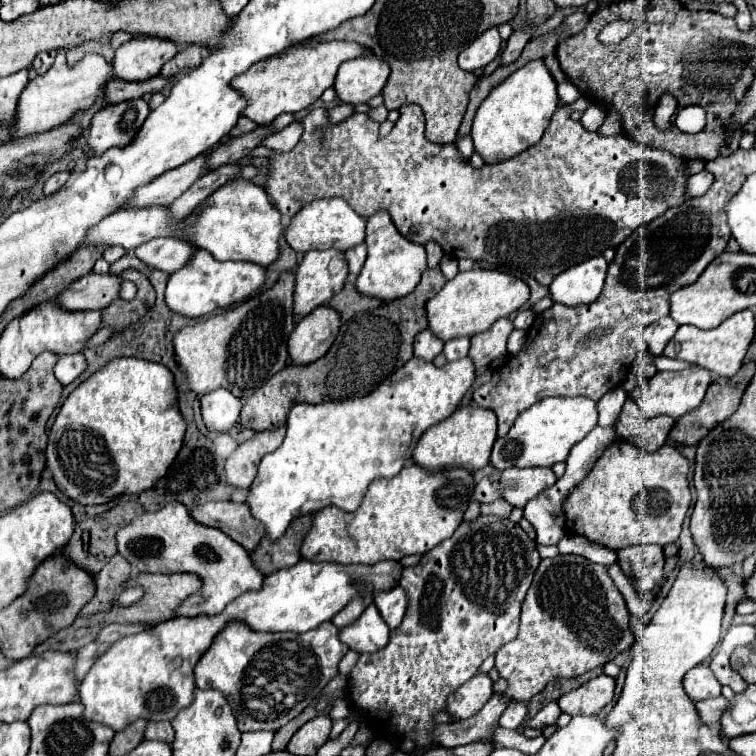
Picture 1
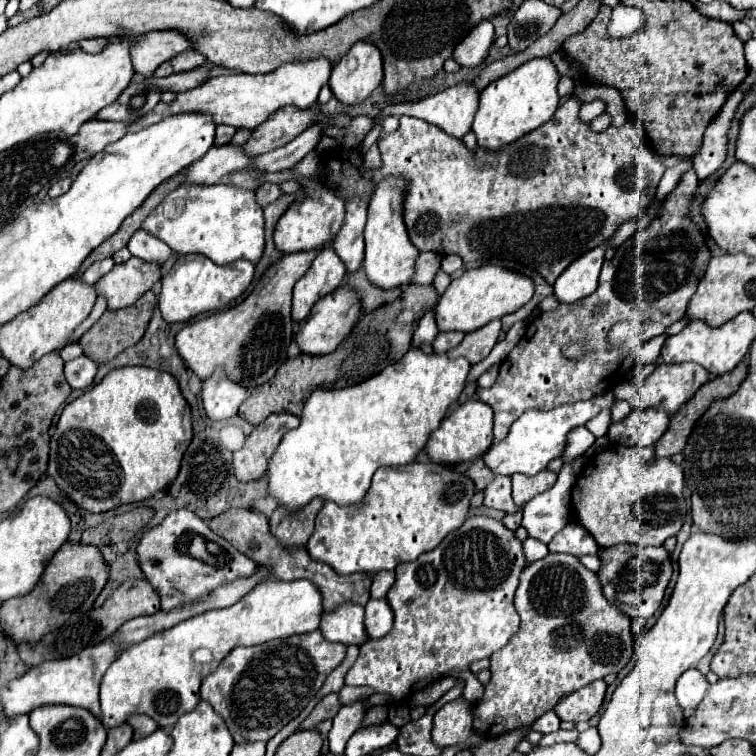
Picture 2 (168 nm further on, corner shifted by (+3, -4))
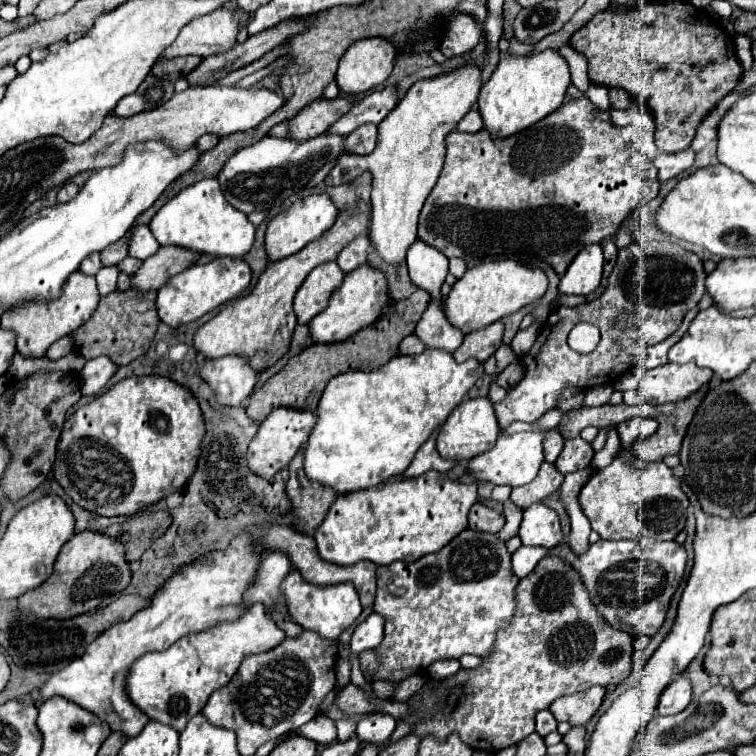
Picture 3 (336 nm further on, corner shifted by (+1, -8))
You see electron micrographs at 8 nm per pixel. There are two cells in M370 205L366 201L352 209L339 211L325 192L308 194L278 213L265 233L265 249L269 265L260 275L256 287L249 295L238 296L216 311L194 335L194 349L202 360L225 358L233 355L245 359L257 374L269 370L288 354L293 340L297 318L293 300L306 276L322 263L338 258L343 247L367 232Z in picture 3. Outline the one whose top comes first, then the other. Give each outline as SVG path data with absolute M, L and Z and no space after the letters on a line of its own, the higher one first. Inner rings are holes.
M325 192L304 195L303 198L296 200L290 207L278 213L268 222L265 233L265 249L269 262L291 257L309 243L321 238L322 234L335 225L340 212L336 208L336 204L332 202L332 198Z
M363 201L359 206L341 211L335 225L322 234L321 238L309 243L291 257L269 262L249 295L238 296L237 299L227 302L216 311L215 316L198 328L193 337L193 346L198 357L209 361L225 358L225 355L237 356L245 359L257 374L269 370L283 359L290 350L294 327L297 326L293 300L298 288L312 269L322 263L334 261L344 246L357 235L367 232L371 219L370 210L370 205Z

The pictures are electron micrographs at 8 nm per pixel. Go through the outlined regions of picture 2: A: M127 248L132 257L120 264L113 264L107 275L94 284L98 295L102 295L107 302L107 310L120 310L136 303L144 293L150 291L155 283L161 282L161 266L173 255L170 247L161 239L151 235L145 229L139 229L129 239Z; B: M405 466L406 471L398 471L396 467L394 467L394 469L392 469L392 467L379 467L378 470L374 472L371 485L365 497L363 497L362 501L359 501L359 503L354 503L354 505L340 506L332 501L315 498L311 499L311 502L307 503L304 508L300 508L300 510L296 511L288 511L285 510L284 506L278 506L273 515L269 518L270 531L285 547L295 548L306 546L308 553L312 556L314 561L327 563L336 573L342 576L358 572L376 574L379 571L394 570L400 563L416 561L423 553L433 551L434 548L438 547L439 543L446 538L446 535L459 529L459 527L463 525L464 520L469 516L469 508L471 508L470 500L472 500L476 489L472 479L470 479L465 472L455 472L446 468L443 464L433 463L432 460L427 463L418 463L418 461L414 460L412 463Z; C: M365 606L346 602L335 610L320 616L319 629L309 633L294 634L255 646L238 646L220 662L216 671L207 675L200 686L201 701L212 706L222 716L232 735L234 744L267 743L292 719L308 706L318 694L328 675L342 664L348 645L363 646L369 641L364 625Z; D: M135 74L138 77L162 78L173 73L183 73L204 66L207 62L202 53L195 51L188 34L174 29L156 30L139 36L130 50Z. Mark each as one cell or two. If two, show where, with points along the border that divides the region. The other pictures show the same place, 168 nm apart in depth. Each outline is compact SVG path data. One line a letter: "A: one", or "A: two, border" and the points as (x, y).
A: two, border (132, 256), (142, 258), (145, 261), (158, 262), (161, 265)
B: two, border (325, 501), (317, 512), (314, 519), (314, 528), (305, 542), (306, 545)
C: two, border (319, 627), (319, 631), (328, 640), (343, 642), (347, 645)
D: two, border (192, 48), (179, 52), (162, 62), (153, 71), (152, 76)

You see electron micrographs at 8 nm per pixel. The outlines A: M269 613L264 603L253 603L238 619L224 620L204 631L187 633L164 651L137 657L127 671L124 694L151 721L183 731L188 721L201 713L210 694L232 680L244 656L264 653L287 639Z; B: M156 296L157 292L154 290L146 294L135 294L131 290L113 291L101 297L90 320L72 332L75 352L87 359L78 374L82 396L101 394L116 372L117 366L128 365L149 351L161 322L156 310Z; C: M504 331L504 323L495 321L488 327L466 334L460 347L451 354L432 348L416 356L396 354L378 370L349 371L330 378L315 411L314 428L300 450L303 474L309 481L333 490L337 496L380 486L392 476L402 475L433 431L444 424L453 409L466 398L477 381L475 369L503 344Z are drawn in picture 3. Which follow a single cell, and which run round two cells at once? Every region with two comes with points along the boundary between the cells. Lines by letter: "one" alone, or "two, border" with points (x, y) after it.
A: one
B: two, border (87, 360), (95, 356), (105, 355), (117, 365)
C: two, border (451, 353), (457, 362), (462, 362), (468, 358), (474, 358), (479, 362)

